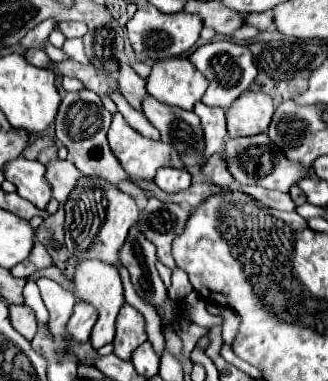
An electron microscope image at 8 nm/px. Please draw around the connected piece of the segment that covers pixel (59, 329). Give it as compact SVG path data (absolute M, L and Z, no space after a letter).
M39 278L37 286L41 290L41 298L45 308L49 310L49 328L55 338L65 338L65 324L73 312L75 298L71 292L63 290L55 280Z

